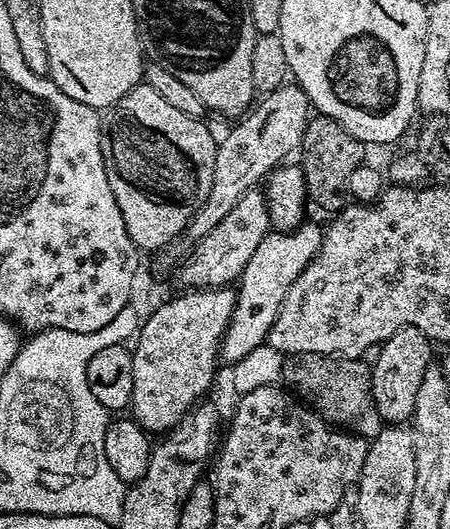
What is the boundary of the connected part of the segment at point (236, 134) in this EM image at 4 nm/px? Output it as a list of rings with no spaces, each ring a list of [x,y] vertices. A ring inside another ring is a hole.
[[[284,85],[268,91],[238,120],[239,123],[224,139],[218,140],[213,161],[213,185],[209,185],[209,197],[193,213],[181,236],[187,249],[195,246],[245,197],[256,190],[268,175],[288,157],[298,152],[307,121],[312,114],[311,102],[297,85]]]

